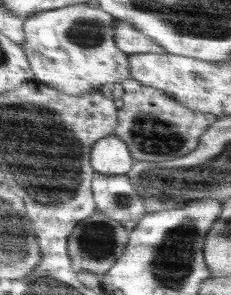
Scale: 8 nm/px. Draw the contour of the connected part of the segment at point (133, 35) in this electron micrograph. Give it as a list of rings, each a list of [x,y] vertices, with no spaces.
[[[118,19],[115,22],[115,43],[127,55],[148,52],[150,54],[167,53],[157,42],[154,42],[133,24]]]

